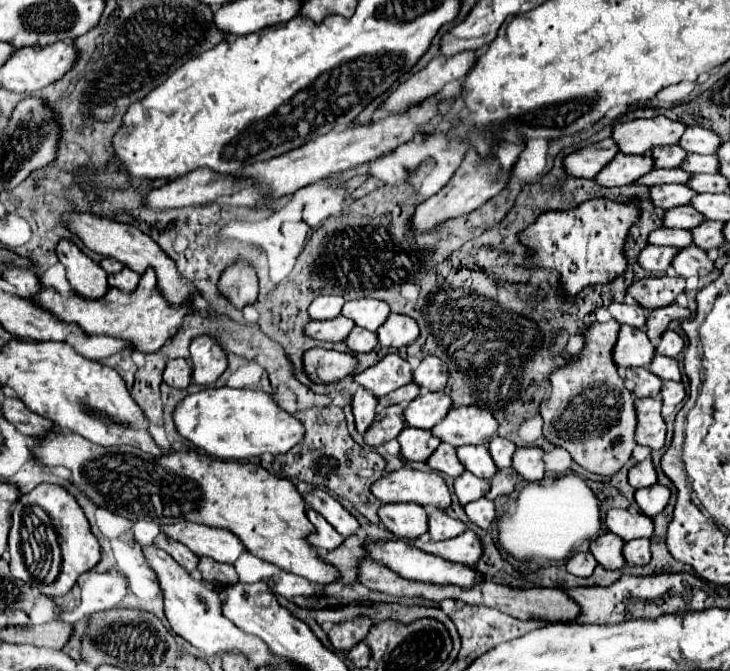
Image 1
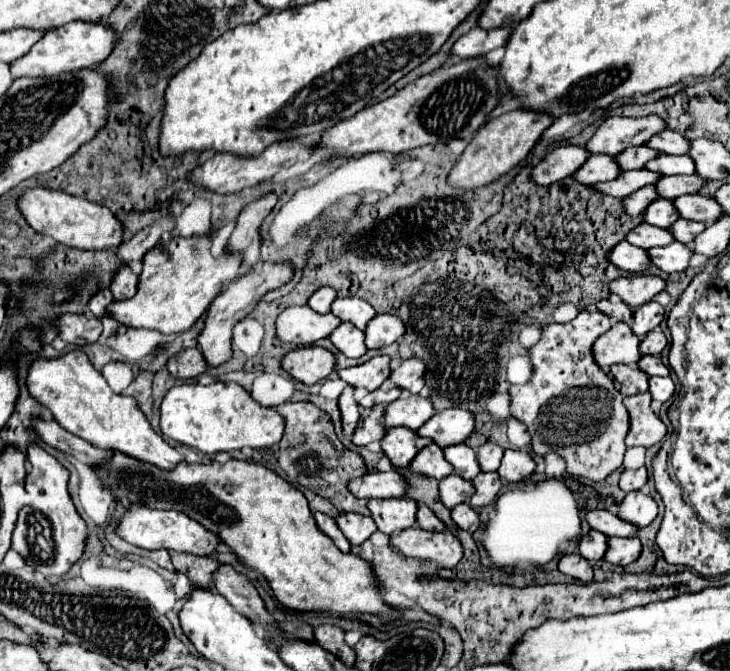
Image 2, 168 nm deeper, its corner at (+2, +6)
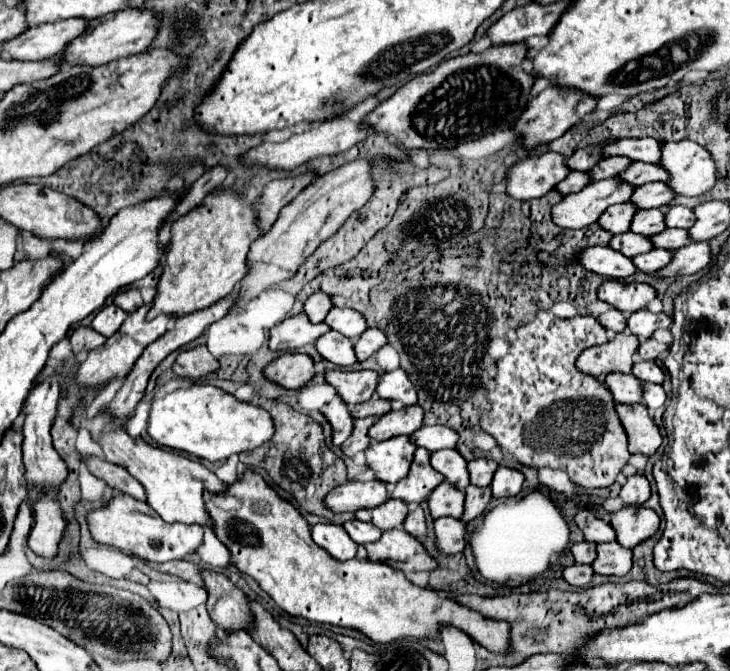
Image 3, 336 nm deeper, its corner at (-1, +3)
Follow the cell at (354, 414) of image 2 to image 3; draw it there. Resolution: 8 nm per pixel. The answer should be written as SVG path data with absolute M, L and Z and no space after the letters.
M335 396L329 404L325 404L321 408L321 414L329 420L329 424L333 428L333 446L341 446L353 428L353 418L351 418L347 406L343 404L343 400L339 400L339 396Z

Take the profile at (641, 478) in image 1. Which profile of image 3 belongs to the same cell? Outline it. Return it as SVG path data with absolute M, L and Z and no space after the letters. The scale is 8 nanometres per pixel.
M629 476L627 484L621 488L619 498L625 502L625 506L643 506L649 500L649 482L645 476Z

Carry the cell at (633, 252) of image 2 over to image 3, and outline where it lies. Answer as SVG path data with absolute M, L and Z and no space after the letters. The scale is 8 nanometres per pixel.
M593 246L585 248L575 256L577 264L581 264L585 270L601 274L605 278L623 280L631 274L635 274L635 266L627 256L621 256L621 252L611 252L607 246Z

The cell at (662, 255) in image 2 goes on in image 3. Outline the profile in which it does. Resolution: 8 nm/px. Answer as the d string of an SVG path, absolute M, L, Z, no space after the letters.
M653 248L653 250L645 252L645 254L639 254L639 256L631 258L631 262L635 264L635 268L639 272L647 272L647 274L657 272L659 268L665 268L669 264L669 260L671 260L671 252L659 250L659 248Z

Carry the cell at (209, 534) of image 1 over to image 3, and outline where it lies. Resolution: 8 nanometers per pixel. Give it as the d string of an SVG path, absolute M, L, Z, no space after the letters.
M115 492L107 506L87 512L85 520L95 542L119 548L149 562L169 562L185 558L193 554L195 548L203 542L203 528L199 528L197 524L169 524L147 502L135 500L133 496L127 496L123 492Z

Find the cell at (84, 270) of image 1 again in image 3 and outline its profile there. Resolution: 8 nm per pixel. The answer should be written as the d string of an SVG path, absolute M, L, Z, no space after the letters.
M111 304L111 306L105 306L105 308L101 308L97 312L97 316L93 318L91 326L99 334L103 334L105 338L109 338L113 332L117 332L117 328L123 324L125 318L127 318L127 314L121 308L117 308L115 304Z

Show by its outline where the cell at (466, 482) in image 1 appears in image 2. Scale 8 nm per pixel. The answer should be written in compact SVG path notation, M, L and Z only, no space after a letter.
M452 473L440 481L440 499L448 509L452 509L460 503L468 503L472 495L474 495L474 483L456 473Z

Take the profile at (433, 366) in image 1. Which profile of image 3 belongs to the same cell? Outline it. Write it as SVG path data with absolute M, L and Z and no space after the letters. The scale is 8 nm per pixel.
M397 368L393 372L387 372L379 378L379 384L377 384L377 390L379 398L385 398L385 400L397 400L401 402L403 406L413 406L417 404L417 396L415 396L415 388L413 384L407 380L407 374Z

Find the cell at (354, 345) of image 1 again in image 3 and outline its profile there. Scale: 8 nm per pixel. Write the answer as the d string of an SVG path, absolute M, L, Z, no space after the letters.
M327 332L315 342L317 352L323 356L323 360L329 360L337 366L351 366L355 364L355 352L353 342L345 336L339 336L339 332Z

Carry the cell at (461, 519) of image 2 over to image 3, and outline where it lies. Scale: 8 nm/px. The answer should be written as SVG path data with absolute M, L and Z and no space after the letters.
M437 518L433 522L433 532L435 532L435 548L445 554L457 554L463 552L465 548L465 524L461 520L451 520L451 518Z

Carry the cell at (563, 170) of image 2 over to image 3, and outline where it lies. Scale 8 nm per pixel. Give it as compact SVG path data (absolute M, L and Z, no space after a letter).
M555 152L527 156L519 160L507 170L507 196L521 202L545 196L569 174L563 160L565 158Z

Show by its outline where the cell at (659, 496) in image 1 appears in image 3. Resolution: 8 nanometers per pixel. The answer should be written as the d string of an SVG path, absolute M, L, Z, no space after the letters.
M643 506L621 508L611 514L611 526L617 534L617 542L623 548L633 550L659 530L659 516Z

